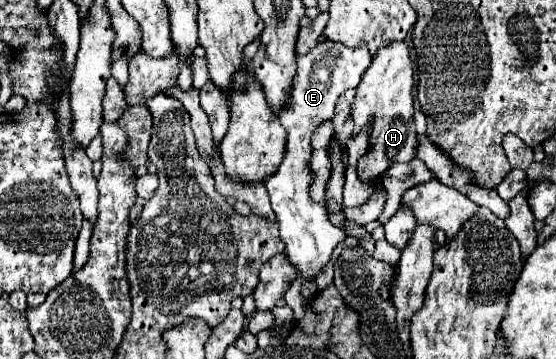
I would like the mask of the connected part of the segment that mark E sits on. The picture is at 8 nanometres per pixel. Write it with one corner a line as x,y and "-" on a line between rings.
321,42
303,58
297,58
297,76
291,90
291,104
279,114
279,122
287,130
287,146
285,158
279,166
279,172
267,180
267,190
271,196
273,212
277,214
281,240
285,242
285,254
291,260
297,276
303,280
315,280
323,268
329,264
331,254
339,242
345,240
345,230
335,228
329,218
325,204
315,204
309,196
309,186
313,182
313,174
309,170
311,162
311,134
315,128
331,120
337,98
347,88
357,88
363,72
371,64
371,54
367,46
347,48
343,44

